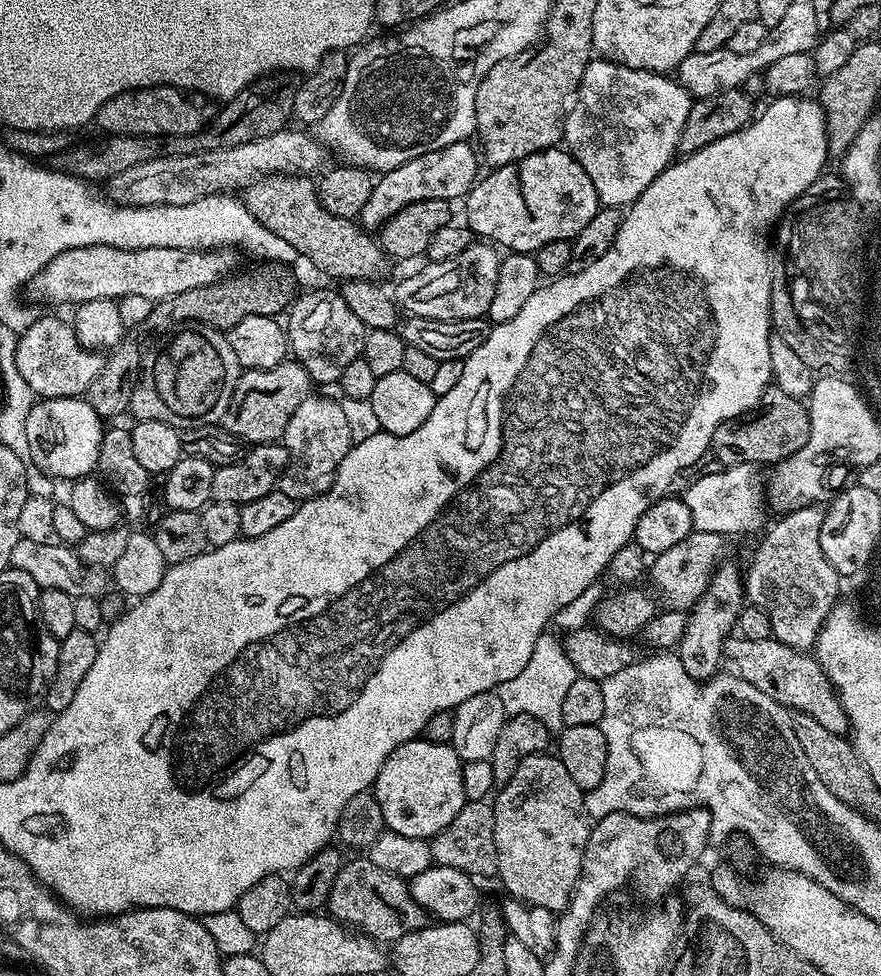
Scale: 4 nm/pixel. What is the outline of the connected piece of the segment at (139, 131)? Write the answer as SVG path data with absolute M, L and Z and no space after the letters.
M156 84L152 88L135 88L134 90L126 90L122 94L114 94L114 98L110 98L110 102L106 102L98 110L95 123L101 124L105 129L105 133L113 136L194 136L201 131L200 112L188 100L181 89L172 88L169 84Z

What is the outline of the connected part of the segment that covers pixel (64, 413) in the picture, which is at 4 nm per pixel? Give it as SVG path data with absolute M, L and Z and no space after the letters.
M74 396L37 399L27 415L26 431L32 463L48 477L60 482L75 482L81 477L91 477L97 471L106 424L87 399Z

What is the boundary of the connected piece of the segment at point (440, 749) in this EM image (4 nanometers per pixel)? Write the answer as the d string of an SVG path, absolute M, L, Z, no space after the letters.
M417 738L400 744L382 762L382 770L378 770L378 778L374 785L374 795L378 806L382 806L382 818L387 831L394 834L406 834L406 838L428 840L440 833L443 828L454 822L454 814L462 810L465 804L462 790L462 770L464 761L458 758L451 744L439 744L423 738Z

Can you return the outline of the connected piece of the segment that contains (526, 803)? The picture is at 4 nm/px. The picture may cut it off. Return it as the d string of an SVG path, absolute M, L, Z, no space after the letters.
M541 754L526 758L514 770L514 774L495 793L494 846L498 850L496 876L504 883L507 895L524 904L542 906L554 914L568 907L570 898L576 890L576 883L582 870L582 854L592 833L588 811L584 809L586 793L566 774L559 755Z

